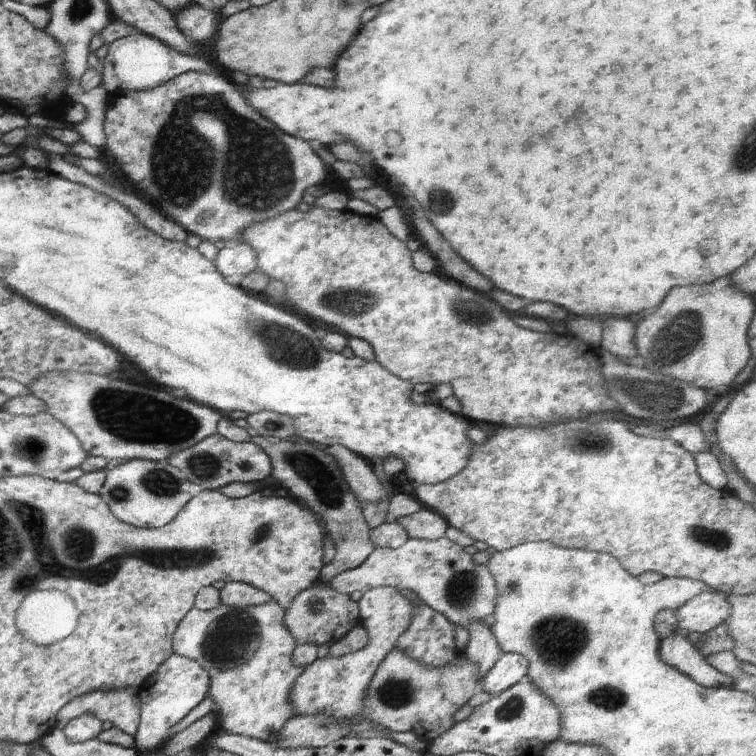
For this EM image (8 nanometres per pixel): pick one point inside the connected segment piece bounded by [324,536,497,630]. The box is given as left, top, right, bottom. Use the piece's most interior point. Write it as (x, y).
(442, 575)

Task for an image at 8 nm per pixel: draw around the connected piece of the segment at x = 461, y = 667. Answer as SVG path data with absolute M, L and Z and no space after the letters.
M396 647L386 655L378 670L374 673L364 700L363 716L359 717L359 720L371 720L377 726L389 731L414 733L422 740L430 742L456 724L454 714L474 696L480 687L477 674L478 667L466 659L464 654L461 656L461 661L456 665L449 665L444 668L428 668L422 666L417 660L409 659Z

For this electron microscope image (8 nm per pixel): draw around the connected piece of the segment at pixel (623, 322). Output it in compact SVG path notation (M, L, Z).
M610 317L602 322L600 348L614 356L630 358L637 353L634 344L635 323L627 318Z

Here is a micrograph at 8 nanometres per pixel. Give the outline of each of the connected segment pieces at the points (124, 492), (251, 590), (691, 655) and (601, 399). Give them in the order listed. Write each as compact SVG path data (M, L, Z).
M130 459L108 466L107 477L98 494L112 514L124 524L155 529L174 520L186 503L202 490L200 485L186 480L180 470L168 464L168 461Z
M230 581L219 590L222 605L229 607L247 607L274 602L263 590L240 581Z
M674 632L659 642L659 657L694 682L705 687L732 687L734 678L716 670L683 632Z
M311 206L306 212L290 209L272 218L267 218L265 221L254 223L241 234L241 240L256 251L258 270L267 274L272 280L282 282L286 287L285 295L300 312L304 312L310 318L320 320L328 326L338 328L348 337L365 340L372 346L377 361L385 370L389 370L393 375L408 381L412 386L420 384L420 382L430 382L433 386L444 382L452 384L452 390L464 408L460 416L468 418L470 422L476 420L476 422L504 424L504 426L546 426L546 422L548 424L560 422L562 412L564 412L564 420L574 420L574 418L578 418L578 410L580 410L578 420L582 420L582 418L594 414L594 410L596 410L596 414L604 412L604 410L619 410L617 402L609 397L600 374L598 349L592 350L591 346L578 340L578 338L574 338L574 336L538 334L538 332L524 330L506 316L506 312L494 299L465 287L450 277L440 278L433 273L418 271L412 264L411 251L406 243L396 238L377 217L362 216L348 210L333 211L316 206Z

